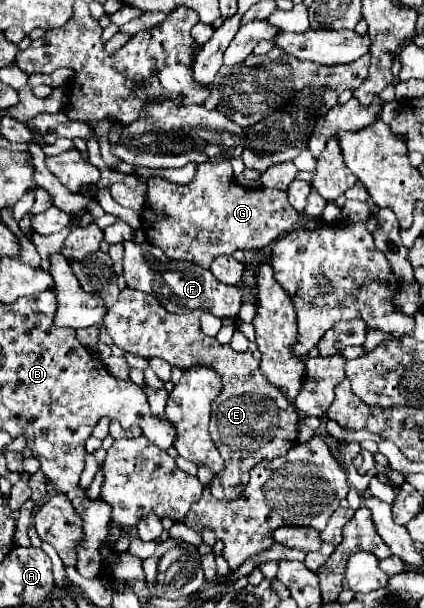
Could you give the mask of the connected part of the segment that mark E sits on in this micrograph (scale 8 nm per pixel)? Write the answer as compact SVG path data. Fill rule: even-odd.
M122 290L118 302L114 302L104 318L108 334L114 344L126 352L144 358L162 358L180 370L188 364L204 364L218 370L222 376L224 392L212 404L210 436L224 458L224 472L214 474L210 482L210 494L220 500L236 500L246 488L246 476L262 460L274 460L284 456L298 442L298 414L258 370L258 360L250 350L236 352L230 344L220 344L216 338L202 334L198 316L172 314L156 298L138 292Z

